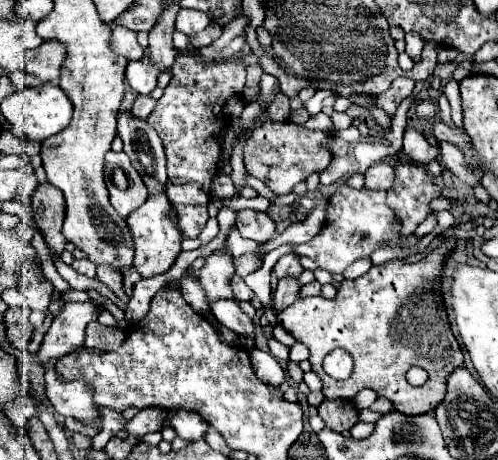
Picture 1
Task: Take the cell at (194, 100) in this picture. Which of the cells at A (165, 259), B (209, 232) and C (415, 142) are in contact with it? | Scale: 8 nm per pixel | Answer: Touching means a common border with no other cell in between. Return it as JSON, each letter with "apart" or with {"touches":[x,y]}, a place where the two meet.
{"A":{"touches":[169,199]},"B":{"touches":[204,227]},"C":"apart"}

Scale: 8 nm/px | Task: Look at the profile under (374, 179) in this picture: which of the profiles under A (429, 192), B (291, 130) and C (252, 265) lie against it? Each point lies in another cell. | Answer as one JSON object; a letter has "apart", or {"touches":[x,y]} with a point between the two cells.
{"A":{"touches":[392,181]},"B":"apart","C":"apart"}

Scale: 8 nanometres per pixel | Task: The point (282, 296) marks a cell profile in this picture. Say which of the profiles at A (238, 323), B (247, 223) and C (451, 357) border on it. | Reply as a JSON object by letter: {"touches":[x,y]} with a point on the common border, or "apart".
{"A":"apart","B":"apart","C":{"touches":[286,307]}}

